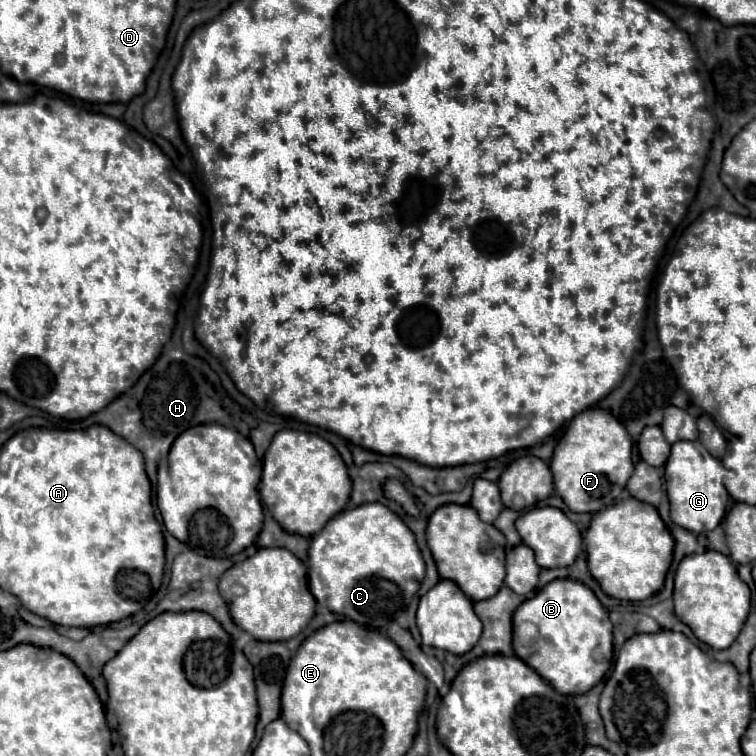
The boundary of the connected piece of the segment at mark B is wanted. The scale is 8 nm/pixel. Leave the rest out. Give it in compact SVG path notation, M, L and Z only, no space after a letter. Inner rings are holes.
M554 579L516 609L512 645L516 655L554 689L566 695L580 695L590 691L612 667L613 625L608 619L608 611L604 611L592 589L588 589L580 581ZM526 621L538 627L538 641L528 647L522 645L518 633L518 627Z

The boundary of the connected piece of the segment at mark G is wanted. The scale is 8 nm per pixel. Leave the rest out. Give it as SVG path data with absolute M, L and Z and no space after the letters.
M700 441L674 443L672 453L666 461L666 493L670 501L670 519L692 533L712 531L714 527L718 527L728 503L728 493L722 483L724 477L726 467L720 459L712 457Z

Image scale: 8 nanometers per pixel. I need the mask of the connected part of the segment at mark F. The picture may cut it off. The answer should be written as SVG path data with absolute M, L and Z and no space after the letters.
M596 407L578 413L558 441L550 461L556 493L574 513L596 513L612 505L634 471L630 455L632 439L610 411Z

